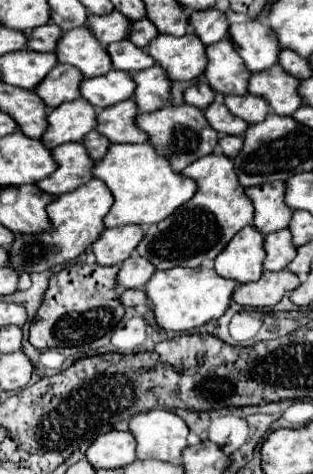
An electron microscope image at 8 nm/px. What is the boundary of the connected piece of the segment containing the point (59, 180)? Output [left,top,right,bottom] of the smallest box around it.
[38,143,96,195]

